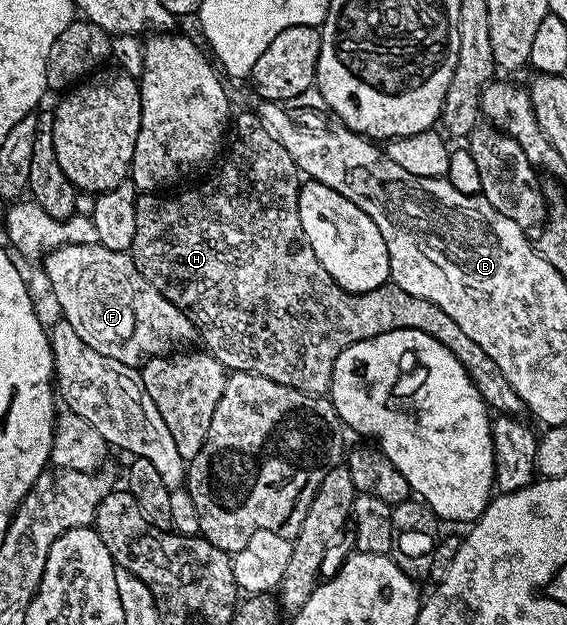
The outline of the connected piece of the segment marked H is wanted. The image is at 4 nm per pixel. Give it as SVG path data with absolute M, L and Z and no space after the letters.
M252 110L243 112L238 119L236 116L235 127L236 123L237 136L234 137L233 144L230 145L229 152L225 155L225 164L218 169L217 175L211 176L206 181L205 187L199 188L198 191L185 191L182 195L169 195L166 199L161 193L141 193L137 196L137 208L135 209L135 241L131 252L133 263L139 269L139 273L143 273L143 277L147 277L147 281L152 287L159 289L159 293L163 293L163 297L167 297L167 301L171 301L183 314L188 315L189 320L195 324L195 331L199 339L201 335L202 341L205 342L204 350L215 356L230 372L253 371L279 385L306 391L309 395L324 396L331 387L331 373L335 369L335 361L339 357L339 353L343 353L343 349L347 349L359 341L367 341L371 337L379 337L383 333L391 333L395 329L419 329L419 333L427 333L427 337L435 337L435 341L439 341L439 345L443 345L447 349L451 349L451 353L455 353L455 357L464 365L471 381L479 389L486 407L502 415L520 416L525 411L525 403L519 397L519 393L515 393L515 389L511 389L511 381L507 381L507 377L503 377L499 365L495 365L495 361L491 361L491 357L487 357L487 353L483 353L482 347L477 342L471 341L471 337L467 337L467 333L463 333L463 329L459 329L459 324L451 321L451 317L447 317L447 313L443 313L443 309L439 309L439 305L435 305L423 297L415 297L411 293L406 293L404 289L399 289L391 281L383 284L379 289L371 289L367 293L354 295L351 291L344 291L333 280L331 273L327 273L327 269L323 269L323 265L319 265L319 257L315 257L315 249L311 249L311 241L307 241L307 233L303 233L303 225L299 221L297 192L301 189L302 180L299 178L295 161L291 161L291 153L287 153L287 149L283 149L283 145L279 145L279 141L275 141L275 137L271 137L271 133L267 133L267 129L259 122Z

